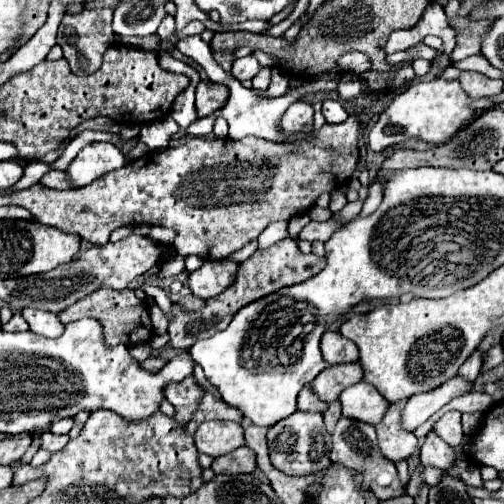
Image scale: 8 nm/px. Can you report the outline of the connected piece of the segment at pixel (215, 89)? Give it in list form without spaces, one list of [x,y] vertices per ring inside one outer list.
[[[200,81],[196,87],[195,107],[198,117],[208,117],[210,113],[214,113],[218,107],[224,105],[228,97],[228,89],[224,85],[212,83],[212,85],[204,85]]]

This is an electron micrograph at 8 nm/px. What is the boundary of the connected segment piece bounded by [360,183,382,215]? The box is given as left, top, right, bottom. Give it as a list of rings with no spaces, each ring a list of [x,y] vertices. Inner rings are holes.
[[[372,183],[370,185],[370,193],[368,193],[366,201],[364,201],[364,207],[362,207],[362,213],[360,215],[374,213],[374,209],[380,205],[380,201],[382,201],[382,187],[378,183]]]

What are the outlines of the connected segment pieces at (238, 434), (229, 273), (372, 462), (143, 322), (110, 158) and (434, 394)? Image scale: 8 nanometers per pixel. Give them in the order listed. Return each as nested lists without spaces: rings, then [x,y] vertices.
[[[206,421],[196,429],[194,445],[210,457],[226,455],[244,445],[244,429],[234,421]]]
[[[204,261],[200,269],[196,269],[194,273],[190,273],[190,289],[194,291],[194,295],[202,297],[202,299],[210,299],[216,297],[218,293],[222,293],[226,287],[230,287],[230,283],[234,281],[234,275],[238,271],[238,263],[236,261]]]
[[[340,417],[336,423],[336,429],[332,433],[332,451],[330,451],[330,459],[344,465],[344,467],[352,467],[352,469],[362,469],[364,471],[364,483],[368,485],[368,489],[378,497],[378,499],[392,499],[404,493],[396,467],[394,463],[386,461],[380,451],[378,451],[378,443],[376,443],[376,433],[374,427],[370,423],[362,423],[358,419],[350,419],[350,417]]]
[[[106,287],[106,291],[94,291],[94,293],[86,295],[86,299],[80,299],[72,307],[66,307],[64,311],[60,311],[58,317],[60,317],[62,323],[70,323],[70,321],[76,321],[76,319],[82,319],[82,317],[98,319],[104,327],[106,343],[110,343],[110,345],[124,343],[124,345],[132,347],[136,343],[152,339],[152,335],[154,335],[150,315],[148,315],[148,305],[146,305],[146,301],[142,301],[134,295],[134,289],[114,291],[112,287]]]
[[[94,141],[80,149],[68,165],[66,175],[74,187],[84,187],[108,171],[120,169],[124,163],[126,159],[116,145]]]
[[[452,377],[450,381],[446,381],[444,385],[440,385],[434,391],[426,391],[426,393],[418,393],[412,395],[406,403],[406,407],[402,409],[400,415],[400,427],[404,431],[414,431],[418,425],[422,425],[432,413],[436,413],[442,405],[446,405],[448,401],[452,401],[454,397],[464,395],[466,391],[472,389],[472,383],[460,379],[460,377]]]

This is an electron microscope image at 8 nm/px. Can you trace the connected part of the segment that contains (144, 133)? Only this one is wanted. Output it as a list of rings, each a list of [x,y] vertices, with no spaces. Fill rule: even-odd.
[[[166,117],[162,121],[142,125],[138,139],[144,141],[150,149],[162,151],[164,147],[169,147],[171,136],[178,131],[180,131],[180,125],[172,117]],[[154,125],[156,125],[156,129],[154,129]]]

